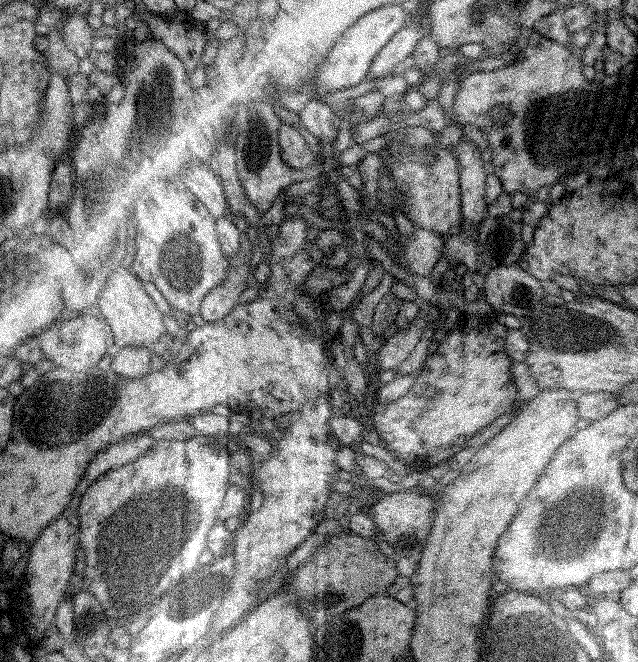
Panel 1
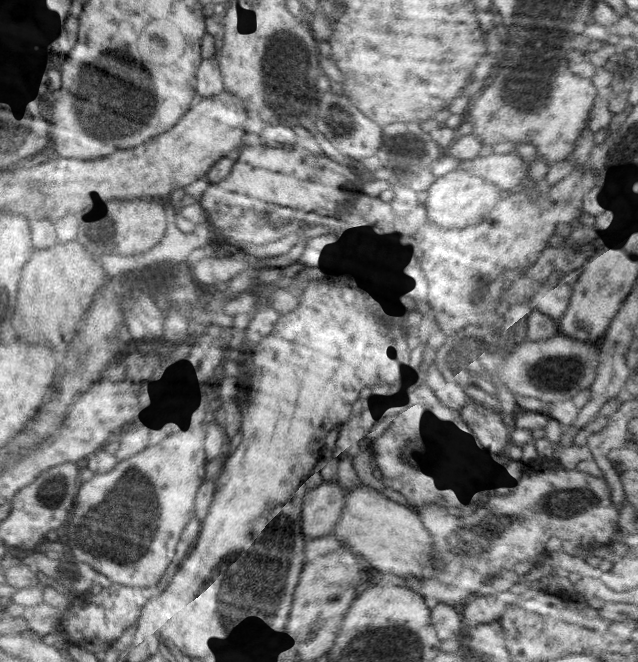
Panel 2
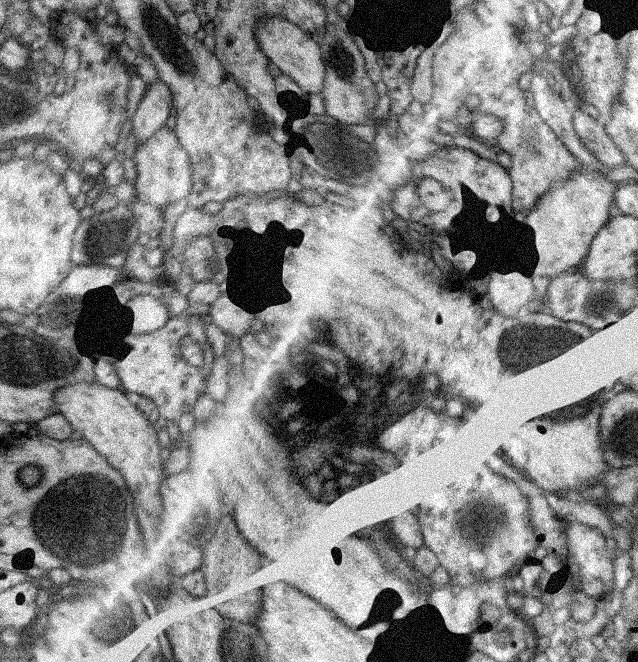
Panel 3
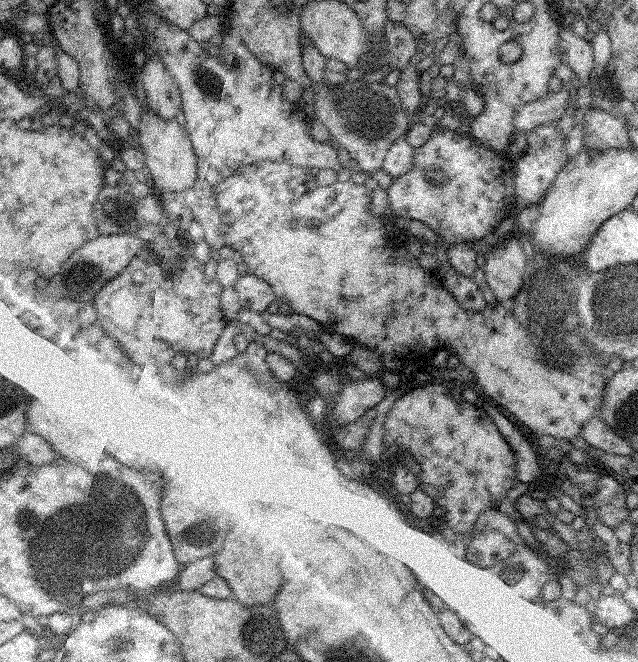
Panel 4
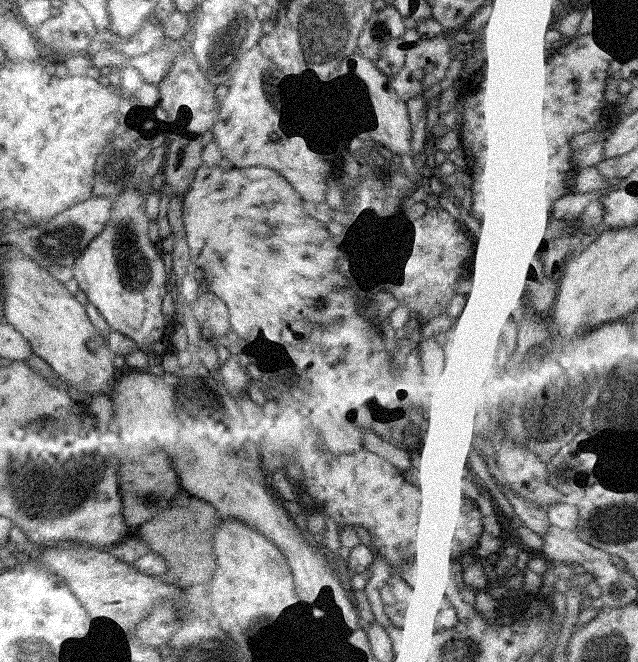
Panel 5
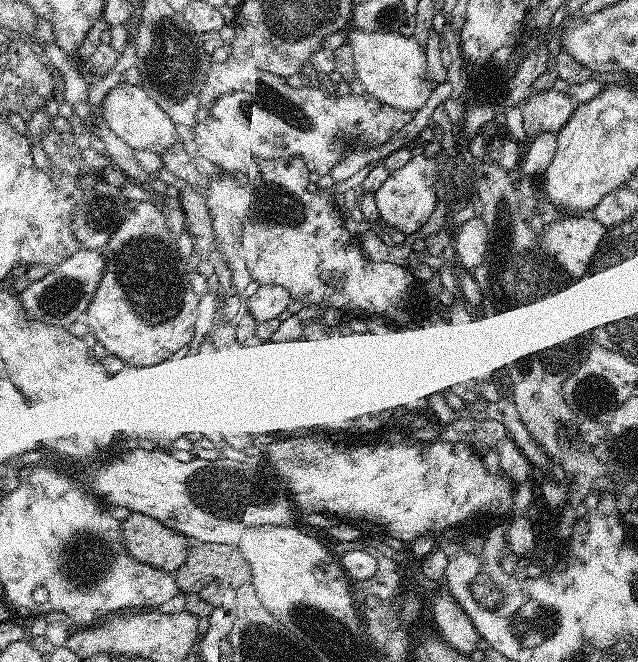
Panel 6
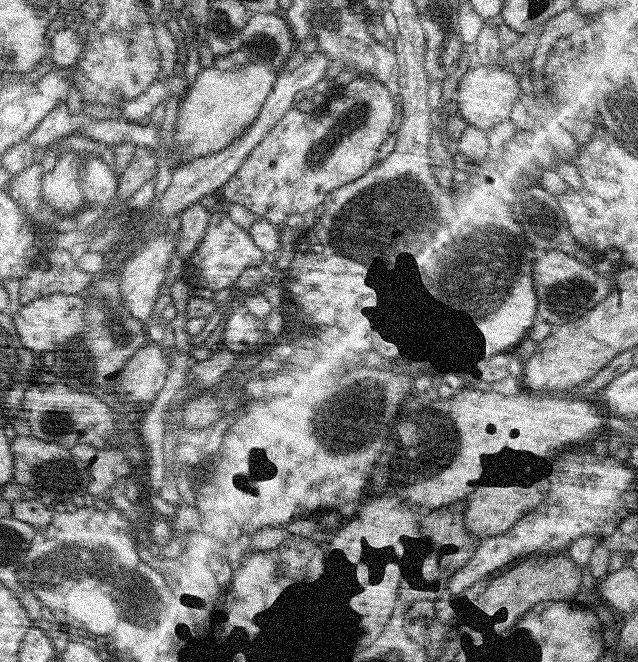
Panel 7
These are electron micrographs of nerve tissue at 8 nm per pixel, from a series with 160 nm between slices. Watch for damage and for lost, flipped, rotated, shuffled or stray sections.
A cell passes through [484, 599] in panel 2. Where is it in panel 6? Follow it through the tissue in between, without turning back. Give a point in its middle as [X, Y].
[551, 111]

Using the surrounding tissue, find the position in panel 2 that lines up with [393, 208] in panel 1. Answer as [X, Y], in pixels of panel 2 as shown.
[444, 257]

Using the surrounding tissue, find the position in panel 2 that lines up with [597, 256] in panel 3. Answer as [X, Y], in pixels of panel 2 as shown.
[386, 592]

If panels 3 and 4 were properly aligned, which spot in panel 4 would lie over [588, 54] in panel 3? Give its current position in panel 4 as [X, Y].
[628, 62]

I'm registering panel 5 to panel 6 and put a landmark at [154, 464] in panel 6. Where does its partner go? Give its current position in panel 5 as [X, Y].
[132, 378]

